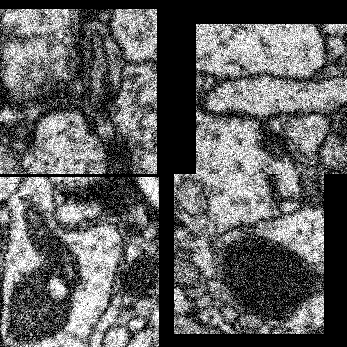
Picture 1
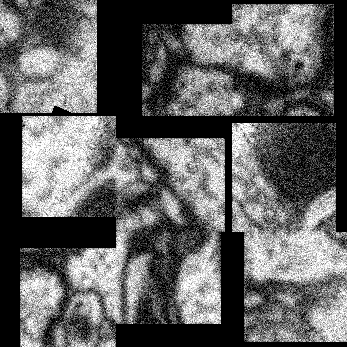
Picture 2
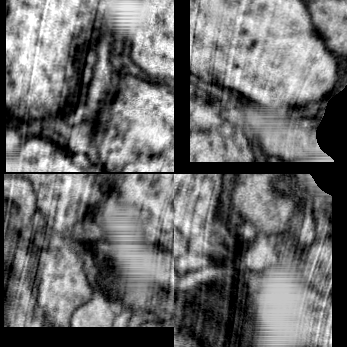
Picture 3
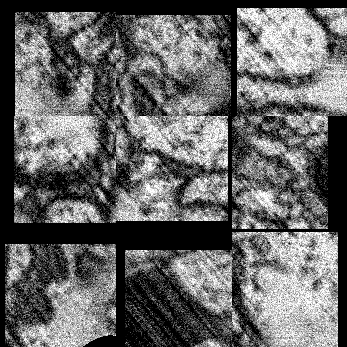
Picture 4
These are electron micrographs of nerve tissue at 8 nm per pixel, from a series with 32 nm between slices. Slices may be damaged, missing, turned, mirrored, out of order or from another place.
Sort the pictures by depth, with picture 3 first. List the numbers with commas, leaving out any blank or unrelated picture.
3, 2, 4, 1

